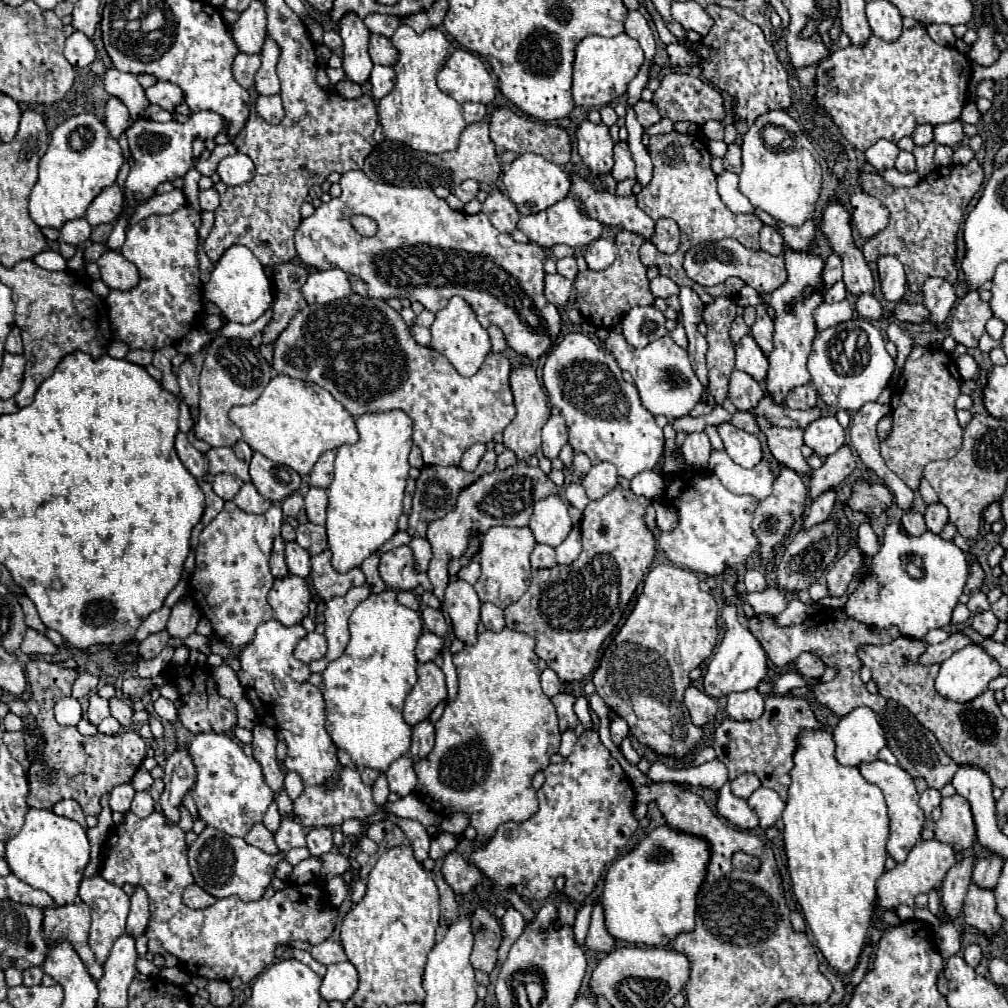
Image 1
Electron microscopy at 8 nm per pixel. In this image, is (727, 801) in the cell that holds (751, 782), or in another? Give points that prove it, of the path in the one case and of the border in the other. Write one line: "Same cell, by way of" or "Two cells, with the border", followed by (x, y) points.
Two cells, with the border (730, 785), (732, 791), (734, 792), (734, 795), (737, 795), (738, 797), (740, 797), (740, 799), (747, 800)

